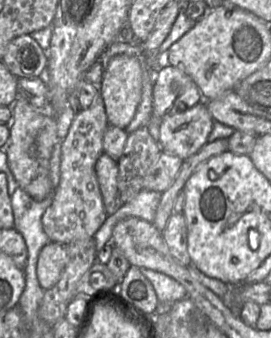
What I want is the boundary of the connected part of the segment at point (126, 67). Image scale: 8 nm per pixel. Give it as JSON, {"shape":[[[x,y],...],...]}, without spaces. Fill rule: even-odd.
{"shape":[[[120,54],[110,60],[100,85],[109,125],[125,129],[132,121],[141,101],[142,77],[137,58]]]}

